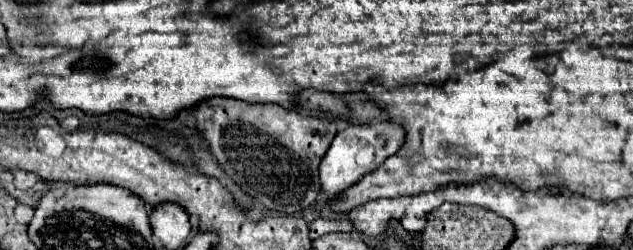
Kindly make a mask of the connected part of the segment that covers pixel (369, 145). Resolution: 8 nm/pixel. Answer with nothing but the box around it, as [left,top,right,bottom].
[319,121,405,195]

